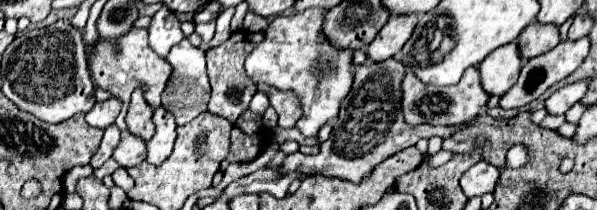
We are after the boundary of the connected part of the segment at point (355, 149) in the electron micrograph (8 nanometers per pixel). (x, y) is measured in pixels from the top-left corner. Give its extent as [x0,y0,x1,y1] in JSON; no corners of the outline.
[280,58,470,184]

